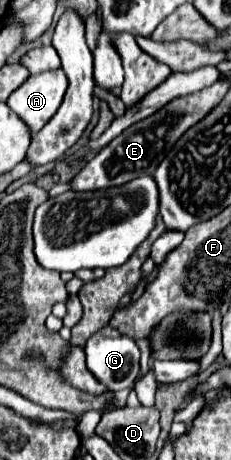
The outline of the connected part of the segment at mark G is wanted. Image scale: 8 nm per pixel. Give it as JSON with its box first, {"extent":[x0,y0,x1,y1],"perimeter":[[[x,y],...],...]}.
{"extent":[85,327,139,391],"perimeter":[[[103,327],[99,329],[85,345],[85,355],[87,355],[87,369],[101,381],[109,391],[121,391],[121,389],[131,389],[137,375],[139,375],[139,347],[135,341],[113,327]]]}

